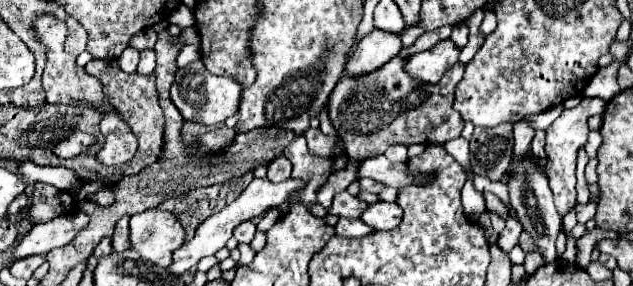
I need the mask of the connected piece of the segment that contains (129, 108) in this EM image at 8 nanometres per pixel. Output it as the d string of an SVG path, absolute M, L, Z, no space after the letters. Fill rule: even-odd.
M93 60L85 66L87 74L91 72L91 76L95 76L101 86L103 92L107 96L107 100L111 102L113 110L119 112L119 116L131 126L131 130L135 132L138 140L137 152L135 158L131 162L127 162L127 168L123 168L123 174L135 174L139 170L143 170L147 164L155 162L159 156L159 148L163 144L163 110L157 104L157 92L155 92L155 76L141 76L139 74L127 74L119 68L117 60Z

